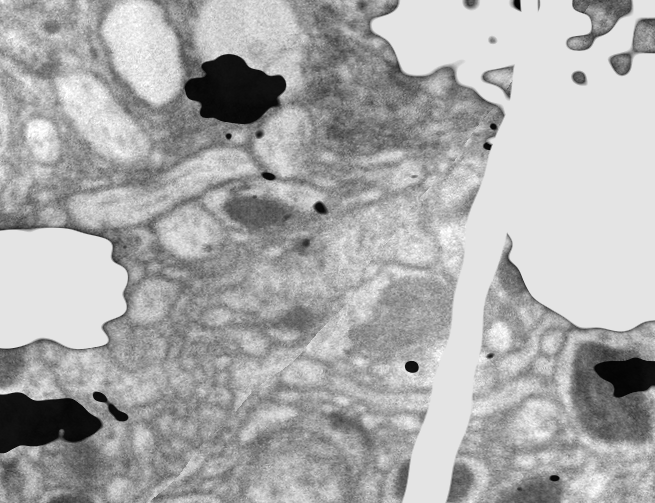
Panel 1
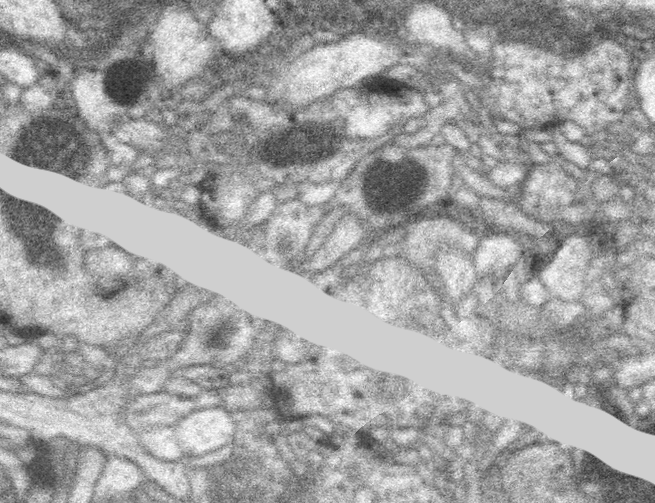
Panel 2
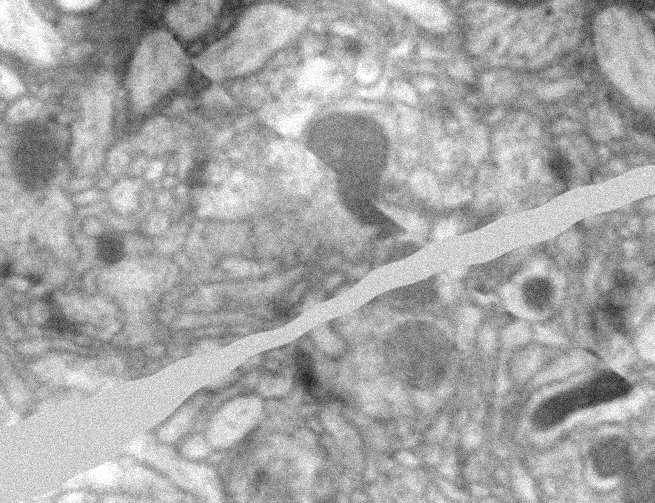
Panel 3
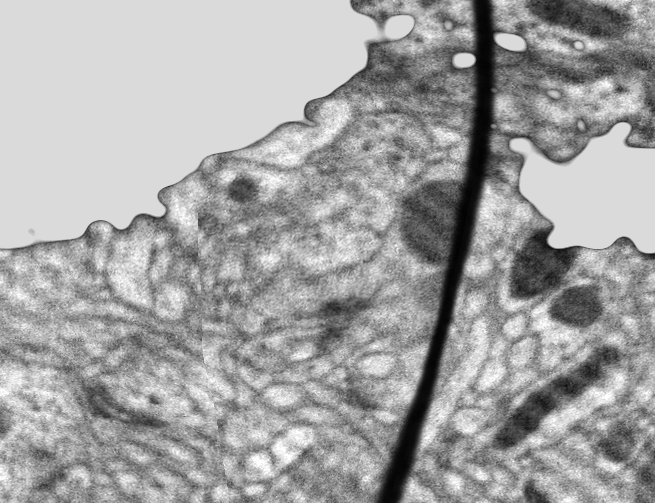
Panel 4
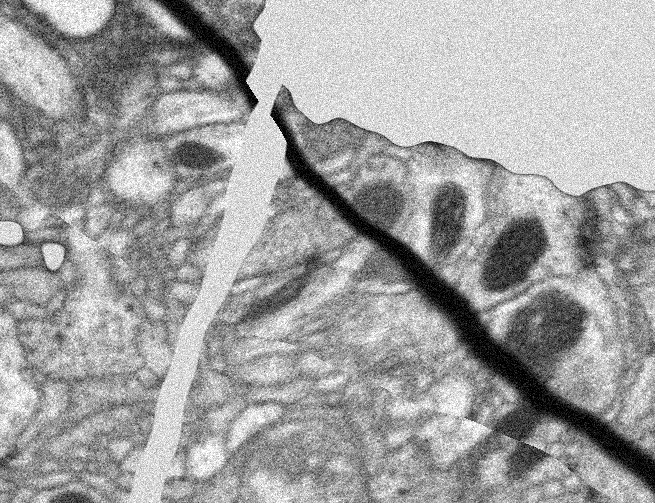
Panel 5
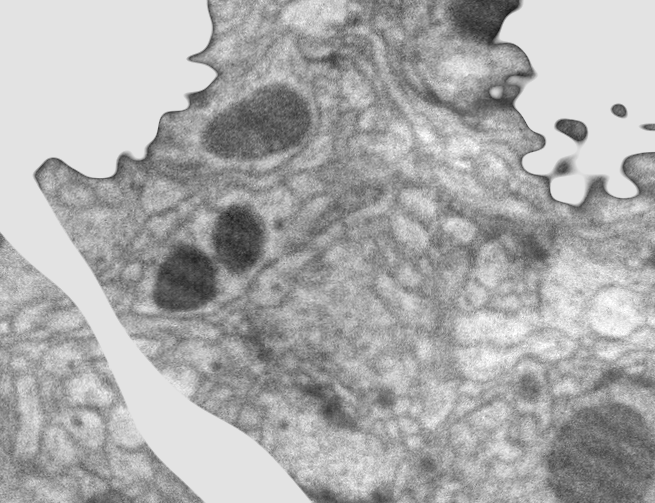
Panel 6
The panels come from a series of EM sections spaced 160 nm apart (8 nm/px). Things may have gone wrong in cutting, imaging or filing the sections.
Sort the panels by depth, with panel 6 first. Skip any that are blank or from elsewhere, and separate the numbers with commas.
6, 2, 3, 4, 5, 1

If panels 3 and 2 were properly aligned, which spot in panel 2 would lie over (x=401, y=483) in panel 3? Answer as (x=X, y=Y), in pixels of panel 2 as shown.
(x=384, y=485)

